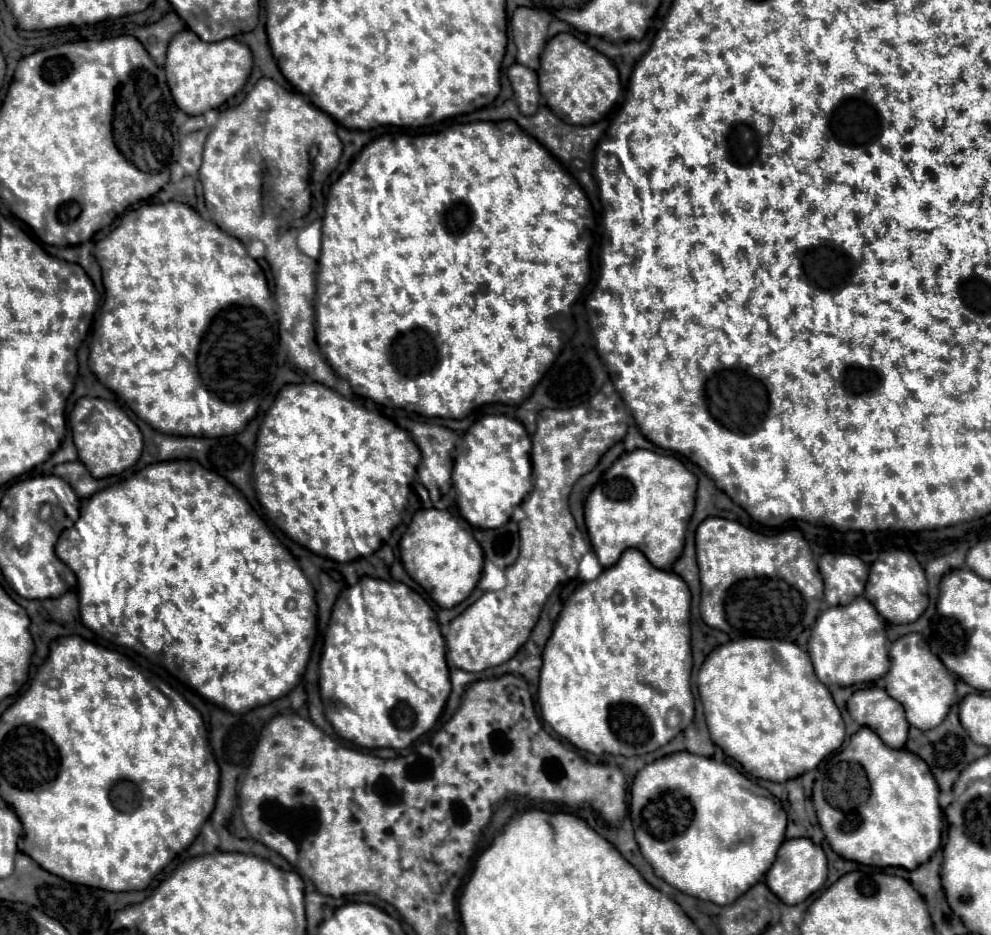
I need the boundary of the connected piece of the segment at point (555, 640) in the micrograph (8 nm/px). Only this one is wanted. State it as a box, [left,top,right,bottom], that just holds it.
[539,549,693,755]

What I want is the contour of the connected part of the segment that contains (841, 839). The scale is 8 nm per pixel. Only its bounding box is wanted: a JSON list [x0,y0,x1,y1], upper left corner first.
[813,727,944,871]

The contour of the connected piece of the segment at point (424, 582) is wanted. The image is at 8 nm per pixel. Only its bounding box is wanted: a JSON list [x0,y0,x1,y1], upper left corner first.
[401,509,483,607]

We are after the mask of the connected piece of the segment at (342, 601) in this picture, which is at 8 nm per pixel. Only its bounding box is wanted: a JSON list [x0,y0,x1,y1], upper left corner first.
[319,577,451,749]

